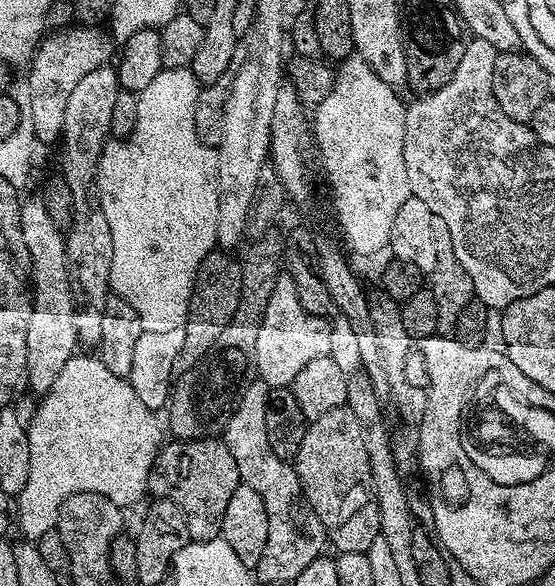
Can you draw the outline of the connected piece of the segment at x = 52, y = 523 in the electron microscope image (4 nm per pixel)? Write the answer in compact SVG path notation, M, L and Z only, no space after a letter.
M77 365L65 366L56 376L56 384L52 384L49 392L41 395L38 411L34 414L34 419L29 419L26 435L28 436L28 452L30 453L30 467L28 468L28 484L16 495L16 526L23 530L25 537L30 540L37 540L44 537L49 530L55 529L58 525L58 513L64 504L64 500L73 494L80 492L92 492L102 494L110 501L111 507L130 506L133 502L138 502L142 497L147 497L148 483L150 481L150 470L154 466L154 461L158 455L160 447L163 445L162 430L158 427L155 411L149 410L144 404L140 404L140 396L132 392L129 384L114 384L118 386L97 386L94 382L82 382L82 374L76 368Z

